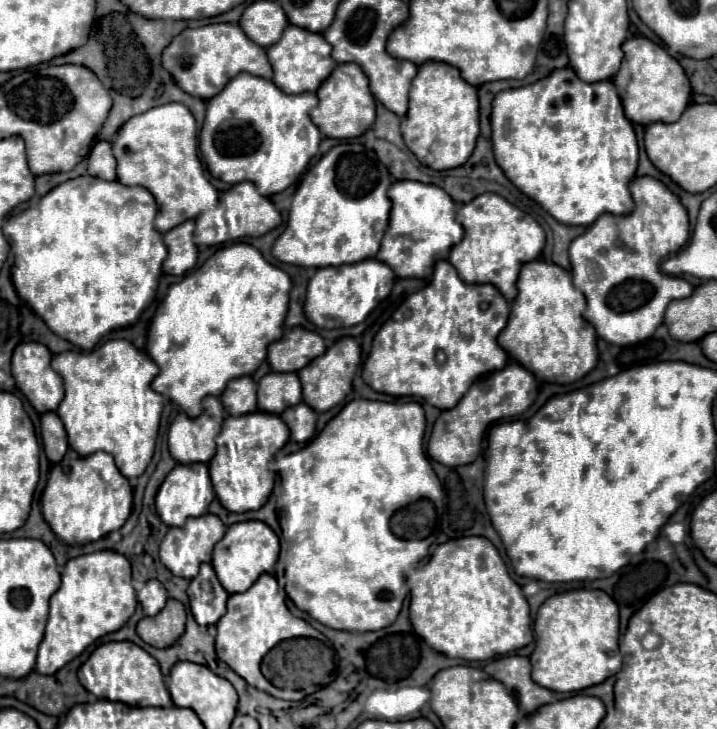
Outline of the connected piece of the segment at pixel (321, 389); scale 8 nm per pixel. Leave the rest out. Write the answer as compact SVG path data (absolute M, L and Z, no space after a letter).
M342 337L332 347L326 349L324 355L310 361L302 371L298 371L298 377L302 379L302 393L304 401L314 407L314 411L322 413L330 407L338 405L350 391L352 391L352 377L356 373L356 367L360 363L360 345L354 337Z

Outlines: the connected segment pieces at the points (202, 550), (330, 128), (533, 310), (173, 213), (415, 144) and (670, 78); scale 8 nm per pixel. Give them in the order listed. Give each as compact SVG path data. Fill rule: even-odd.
M206 513L194 519L188 519L184 527L170 527L164 541L160 543L160 561L178 577L184 579L192 579L198 573L200 563L210 561L212 559L212 551L214 545L222 539L222 535L226 533L224 523L220 521L218 515Z
M356 63L336 65L330 77L320 85L316 95L318 95L318 105L310 111L310 117L324 137L352 139L362 135L374 123L376 101L374 95L370 93L366 73Z
M534 259L522 265L518 297L512 301L508 325L498 335L498 345L540 381L568 385L582 379L598 361L596 331L582 317L586 299L574 287L570 271L556 263Z
M166 103L142 115L134 115L120 127L112 149L118 161L118 181L146 187L156 197L158 215L154 227L160 233L216 207L218 191L206 179L198 159L197 125L186 105Z
M428 61L420 65L410 87L408 111L401 118L400 130L408 149L422 165L436 171L464 165L480 135L476 87L466 83L460 71L448 63Z
M632 37L624 41L622 51L624 51L624 61L612 81L618 89L618 95L624 97L622 105L626 117L640 125L656 121L666 121L666 123L678 121L682 111L690 103L692 95L692 87L682 65L674 57L670 57L664 47L656 45L646 37Z

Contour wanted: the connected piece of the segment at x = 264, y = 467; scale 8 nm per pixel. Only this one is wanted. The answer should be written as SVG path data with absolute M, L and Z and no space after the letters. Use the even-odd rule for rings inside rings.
M254 411L246 415L230 415L222 423L222 431L216 437L216 455L208 463L210 481L216 497L228 511L244 513L260 509L274 487L274 475L268 469L270 459L288 441L290 431L282 423L280 415L270 415L264 411Z

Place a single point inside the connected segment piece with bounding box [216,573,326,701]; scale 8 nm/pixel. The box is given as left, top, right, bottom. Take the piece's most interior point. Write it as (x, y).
(257, 619)

